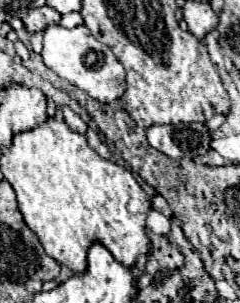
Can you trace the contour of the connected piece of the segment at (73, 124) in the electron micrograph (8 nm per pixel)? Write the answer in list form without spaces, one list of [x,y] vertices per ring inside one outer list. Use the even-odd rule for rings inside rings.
[[[63,107],[63,119],[65,119],[65,123],[69,125],[71,131],[75,131],[75,133],[85,133],[87,131],[87,123],[79,115],[75,115],[69,107]]]

